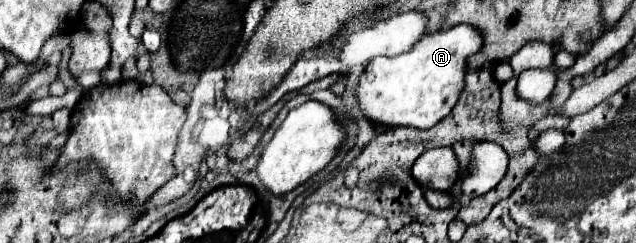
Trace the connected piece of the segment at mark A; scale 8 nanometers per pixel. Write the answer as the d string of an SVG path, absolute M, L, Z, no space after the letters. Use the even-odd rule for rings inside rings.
M467 24L453 26L449 30L439 30L435 34L425 34L411 50L393 56L393 58L375 58L369 62L367 70L359 76L355 98L361 114L385 128L419 128L419 130L429 130L435 126L441 118L445 118L451 108L455 106L461 90L463 90L463 76L465 76L465 60L473 56L481 48L481 36L475 28Z

